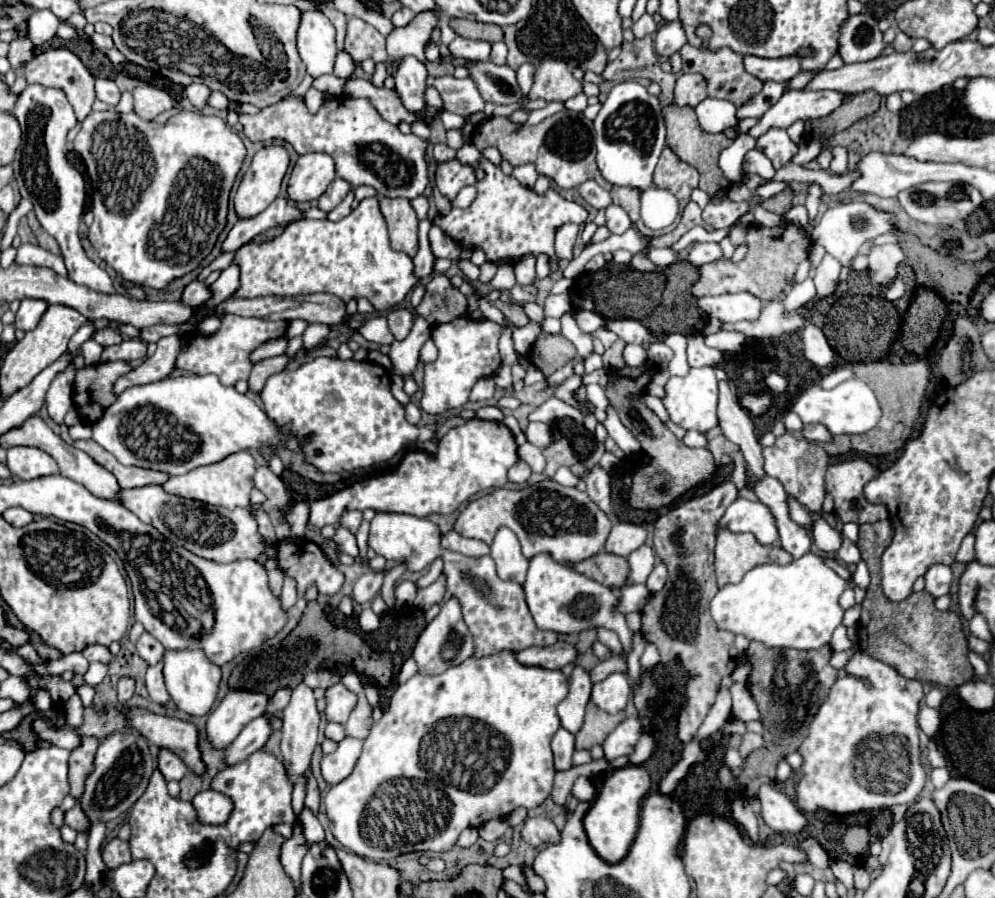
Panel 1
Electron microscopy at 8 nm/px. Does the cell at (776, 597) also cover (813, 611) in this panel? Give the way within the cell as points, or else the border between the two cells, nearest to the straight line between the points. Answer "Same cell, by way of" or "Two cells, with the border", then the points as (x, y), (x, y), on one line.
Same cell, by way of (795, 612)

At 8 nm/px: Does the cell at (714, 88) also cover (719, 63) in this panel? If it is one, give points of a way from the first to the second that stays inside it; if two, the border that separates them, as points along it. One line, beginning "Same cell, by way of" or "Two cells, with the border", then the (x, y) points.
Same cell, by way of (715, 75)

